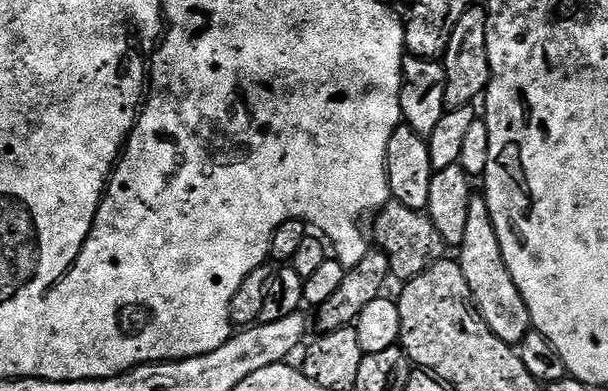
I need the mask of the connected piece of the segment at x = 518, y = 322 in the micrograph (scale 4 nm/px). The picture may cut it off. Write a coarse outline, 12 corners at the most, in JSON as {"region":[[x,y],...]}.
{"region":[[486,200],[457,252],[481,318],[518,346],[533,330]]}

